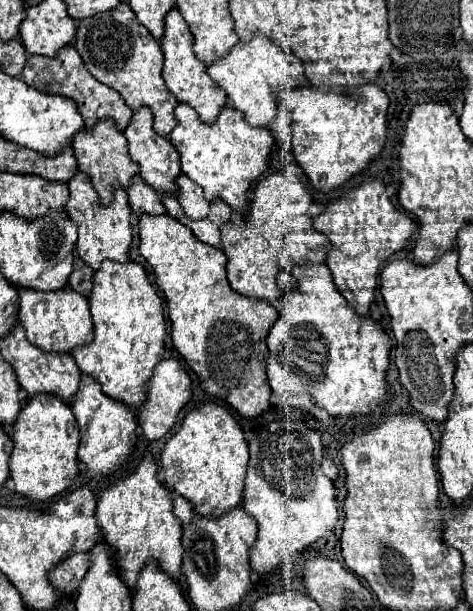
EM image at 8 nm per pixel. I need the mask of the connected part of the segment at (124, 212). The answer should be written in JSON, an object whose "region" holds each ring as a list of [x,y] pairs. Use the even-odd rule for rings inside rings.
{"region":[[[76,172],[72,182],[68,184],[68,188],[70,188],[70,198],[66,202],[66,210],[68,210],[68,216],[72,218],[72,222],[78,226],[76,248],[78,248],[78,254],[80,254],[82,262],[86,266],[90,266],[92,270],[98,270],[104,260],[130,262],[128,248],[130,248],[130,242],[132,242],[132,226],[130,226],[132,210],[130,210],[130,204],[128,204],[126,190],[118,188],[116,194],[114,194],[112,204],[102,206],[98,202],[96,190],[88,182],[88,178],[84,178],[82,172]]]}

